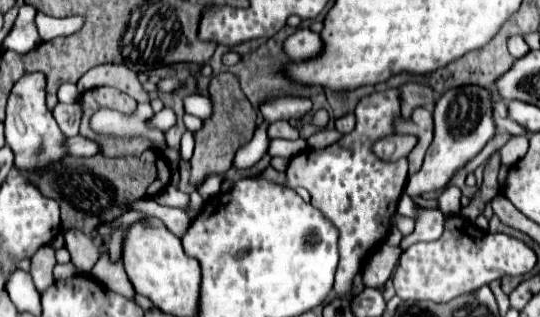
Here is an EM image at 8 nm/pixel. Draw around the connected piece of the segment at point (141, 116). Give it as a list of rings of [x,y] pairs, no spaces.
[[[139,105],[137,107],[137,113],[127,117],[127,115],[121,115],[117,111],[110,110],[108,108],[99,109],[97,113],[91,118],[91,127],[97,131],[97,133],[107,133],[107,135],[113,135],[113,137],[147,137],[153,141],[153,147],[157,151],[165,149],[165,137],[163,137],[163,131],[155,129],[155,127],[149,127],[149,121],[153,117],[153,109],[151,105]]]

